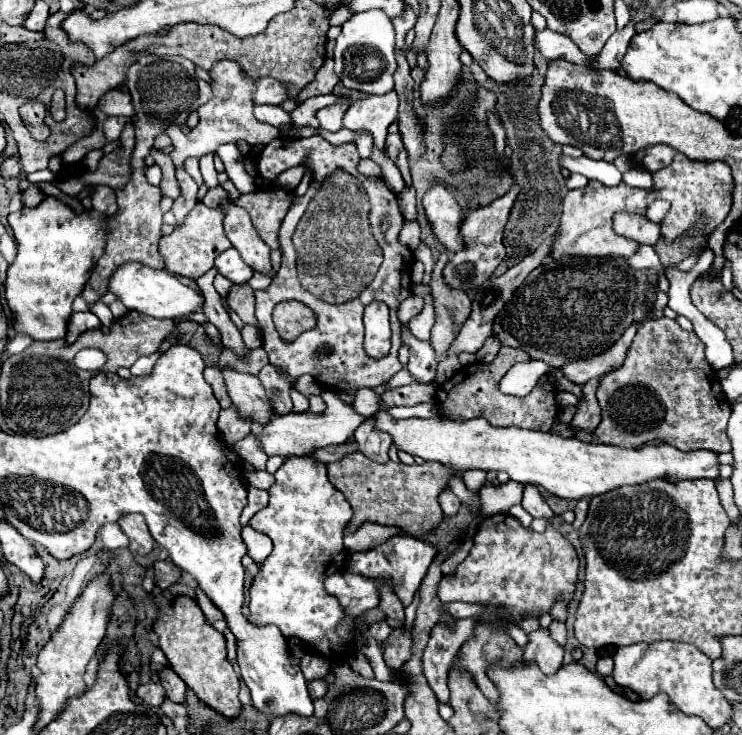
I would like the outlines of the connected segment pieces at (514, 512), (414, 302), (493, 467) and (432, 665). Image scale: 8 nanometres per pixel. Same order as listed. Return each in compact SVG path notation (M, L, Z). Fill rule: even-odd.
M521 504L512 506L509 515L514 516L525 528L530 528L533 517L523 509Z
M412 295L412 297L408 297L406 301L402 301L402 305L400 305L400 309L398 309L398 319L400 319L402 323L408 323L414 315L420 313L420 309L422 309L422 299L416 297L416 295Z
M386 411L376 413L376 427L388 431L394 445L410 455L418 455L424 461L440 461L454 465L458 471L484 469L484 471L504 471L512 481L538 483L548 493L564 501L580 501L582 497L596 497L624 485L642 485L644 481L664 479L716 479L718 461L712 451L690 451L680 453L672 445L642 447L642 449L622 449L604 445L598 441L576 441L576 437L560 437L546 431L530 431L516 427L494 427L486 419L470 419L466 423L456 423L444 417L434 419L394 419Z
M458 619L456 627L450 631L446 625L438 623L428 639L428 645L424 649L422 669L428 685L436 693L436 699L440 703L448 703L450 691L446 685L450 663L460 649L462 643L468 641L468 637L474 635L478 621L476 619Z

